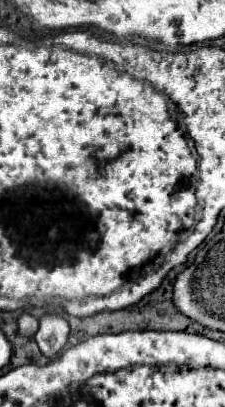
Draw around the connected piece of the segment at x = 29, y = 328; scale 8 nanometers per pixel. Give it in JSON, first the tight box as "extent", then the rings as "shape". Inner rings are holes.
{"extent":[17,313,39,337],"shape":[[[21,313],[17,325],[19,325],[19,333],[21,333],[23,337],[33,337],[33,335],[37,333],[37,325],[39,325],[39,321],[37,321],[35,317],[31,317],[29,313]]]}

